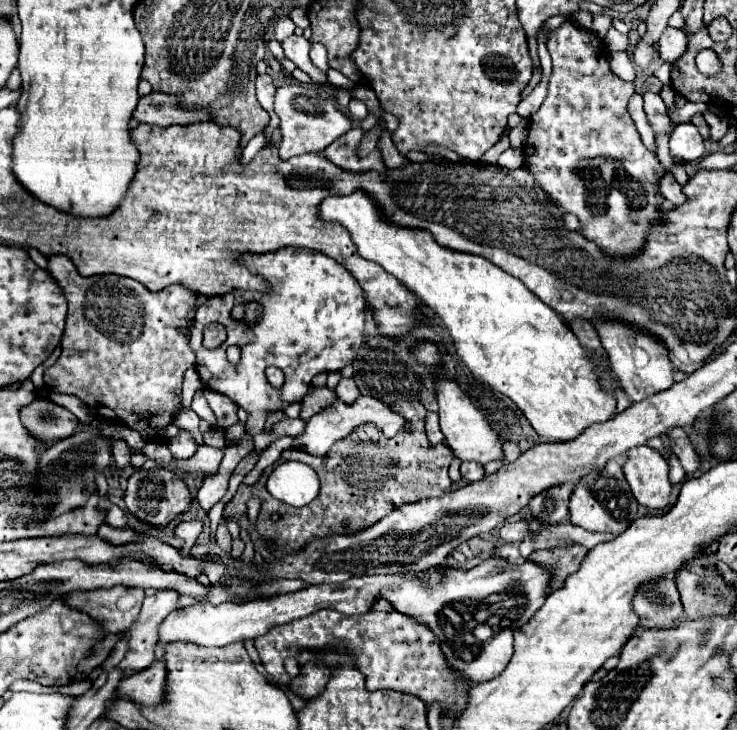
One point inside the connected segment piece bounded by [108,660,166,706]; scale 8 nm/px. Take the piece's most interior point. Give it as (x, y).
(146, 687)

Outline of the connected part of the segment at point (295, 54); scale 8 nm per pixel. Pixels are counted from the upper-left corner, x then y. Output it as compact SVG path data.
M292 34L290 38L286 38L286 40L282 42L282 48L284 48L286 58L290 58L300 70L304 70L304 72L306 72L308 76L312 76L312 78L318 76L318 70L316 70L316 66L310 62L310 56L308 56L308 52L310 52L310 40L306 40L304 36Z

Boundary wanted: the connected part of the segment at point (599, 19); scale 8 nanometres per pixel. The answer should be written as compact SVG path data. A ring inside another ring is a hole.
M606 10L606 14L594 16L594 26L592 26L592 30L594 30L600 38L604 38L606 32L608 32L608 28L610 28L610 24L612 24L612 12Z

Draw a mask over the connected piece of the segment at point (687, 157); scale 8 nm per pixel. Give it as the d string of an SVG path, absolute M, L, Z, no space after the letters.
M692 122L678 124L670 136L670 154L678 160L692 162L704 156L704 138Z

